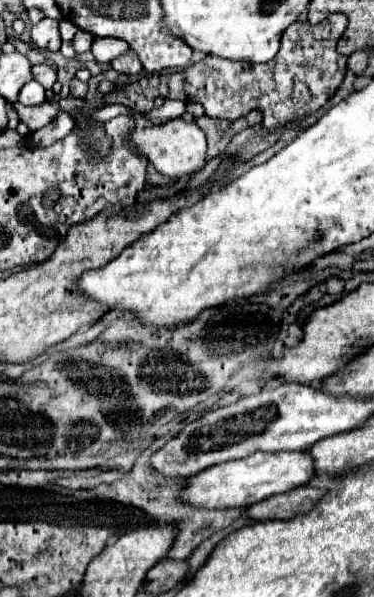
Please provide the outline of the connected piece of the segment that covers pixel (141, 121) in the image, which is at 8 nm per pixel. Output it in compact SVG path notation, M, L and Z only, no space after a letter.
M133 112L133 118L135 118L135 128L129 134L131 150L135 154L143 154L143 158L147 158L161 174L165 174L169 178L179 178L179 176L191 174L205 166L205 152L207 152L205 134L195 122L185 122L183 118L173 118L163 124L153 124L141 112Z

